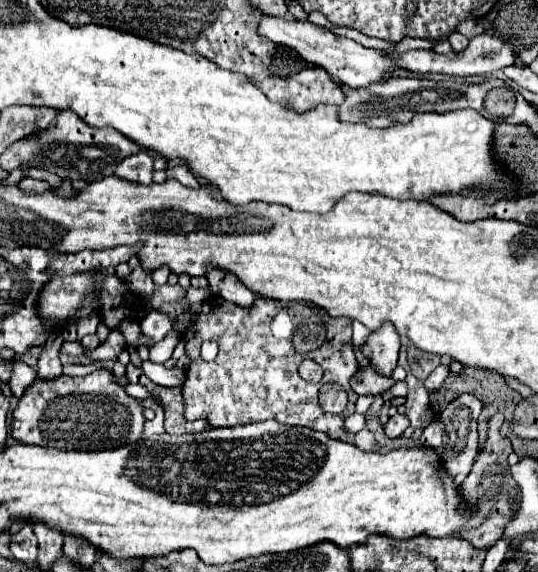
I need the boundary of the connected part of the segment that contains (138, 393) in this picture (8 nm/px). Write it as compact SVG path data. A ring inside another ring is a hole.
M129 383L124 386L125 391L127 391L127 394L135 399L145 399L145 398L151 398L153 399L158 405L161 406L161 402L159 399L154 397L152 394L148 393L145 387L143 387L140 384L133 384Z

